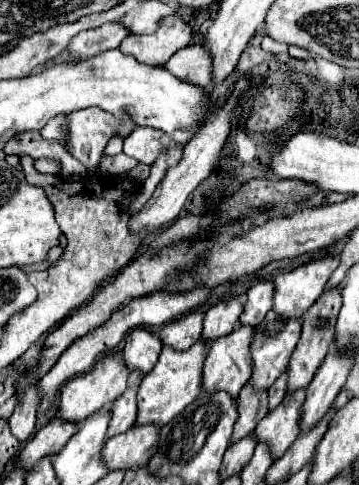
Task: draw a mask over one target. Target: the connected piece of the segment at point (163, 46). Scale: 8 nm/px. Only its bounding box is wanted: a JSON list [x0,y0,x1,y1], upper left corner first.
[119,16,193,66]

